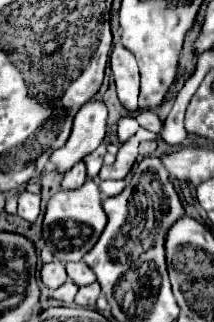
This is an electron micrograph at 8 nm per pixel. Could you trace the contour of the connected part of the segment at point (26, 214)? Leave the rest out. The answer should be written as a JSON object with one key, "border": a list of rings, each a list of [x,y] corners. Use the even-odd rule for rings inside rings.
{"border":[[[21,192],[21,194],[19,194],[17,214],[19,214],[23,220],[27,220],[27,222],[35,222],[35,218],[39,216],[39,206],[41,206],[41,196],[39,196],[39,194]]]}

